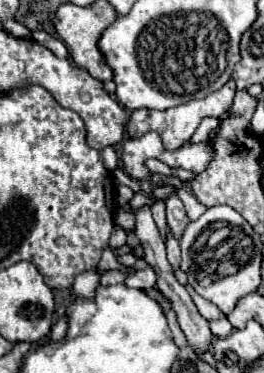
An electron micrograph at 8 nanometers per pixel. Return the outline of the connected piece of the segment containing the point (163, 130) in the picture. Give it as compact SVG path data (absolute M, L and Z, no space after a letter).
M229 79L219 91L215 91L209 97L199 99L199 101L191 101L191 103L185 103L185 105L179 105L179 107L171 107L171 109L165 109L165 111L137 109L137 111L131 113L131 117L127 121L127 135L131 139L135 139L135 137L145 135L147 131L157 131L161 135L161 139L163 139L165 151L175 151L175 149L183 147L185 143L189 143L189 139L195 133L195 129L199 127L201 119L205 119L205 117L221 117L221 113L231 107L233 97L235 97L235 81Z

